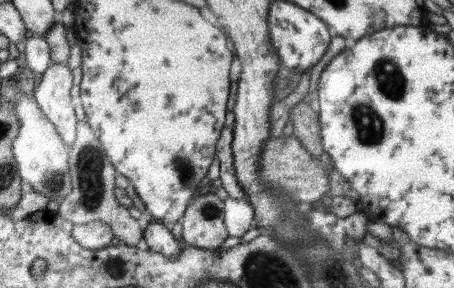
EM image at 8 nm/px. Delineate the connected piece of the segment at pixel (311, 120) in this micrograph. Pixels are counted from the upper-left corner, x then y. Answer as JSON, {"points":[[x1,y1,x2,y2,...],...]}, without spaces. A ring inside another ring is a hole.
{"points":[[302,100,292,107,289,121,294,125,293,135,300,140,312,157,319,158,324,152,324,147,322,147,322,137,320,137,318,113]]}

